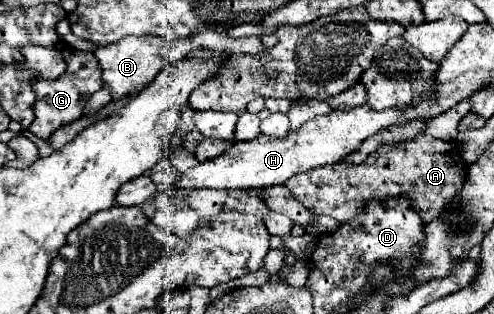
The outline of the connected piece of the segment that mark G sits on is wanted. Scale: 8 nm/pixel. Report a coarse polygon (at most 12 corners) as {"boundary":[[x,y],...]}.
{"boundary":[[73,52],[61,80],[39,80],[29,132],[47,140],[101,90],[93,52]]}

